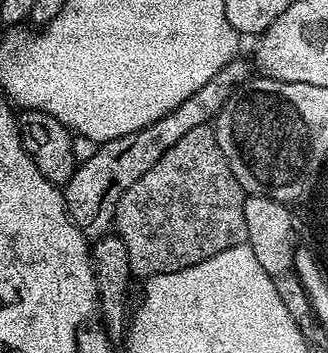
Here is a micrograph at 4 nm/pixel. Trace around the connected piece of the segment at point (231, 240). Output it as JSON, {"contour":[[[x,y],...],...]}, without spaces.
{"contour":[[[210,124],[196,126],[152,170],[140,174],[124,190],[112,228],[128,246],[128,262],[135,277],[172,274],[246,240],[246,198],[228,158],[224,158],[224,150],[220,150],[217,131]]]}

